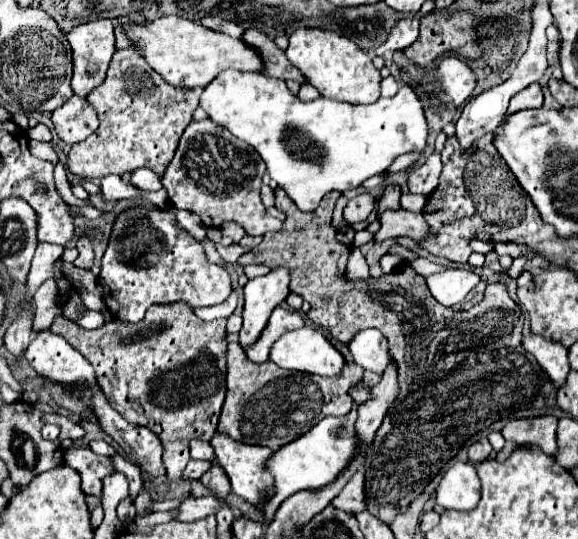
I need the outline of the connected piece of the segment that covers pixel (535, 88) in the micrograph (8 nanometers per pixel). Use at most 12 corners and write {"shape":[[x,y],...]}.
{"shape":[[535,82],[511,98],[507,114],[541,108],[543,90]]}

